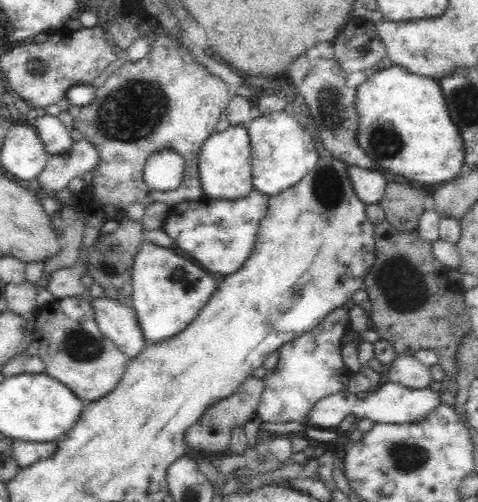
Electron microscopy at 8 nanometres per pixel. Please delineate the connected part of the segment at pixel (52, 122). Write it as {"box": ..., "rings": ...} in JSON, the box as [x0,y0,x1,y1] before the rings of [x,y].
{"box":[33,114,72,155],"rings":[[[44,114],[38,116],[33,122],[38,137],[49,155],[63,155],[72,145],[72,137],[66,125],[58,116]]]}

